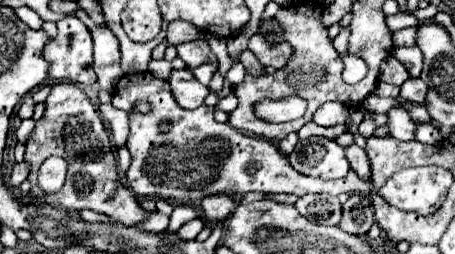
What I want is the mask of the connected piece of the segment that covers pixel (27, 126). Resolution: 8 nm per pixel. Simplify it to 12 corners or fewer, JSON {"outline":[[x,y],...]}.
{"outline":[[22,120],[16,138],[24,144],[32,134],[36,120]]}

